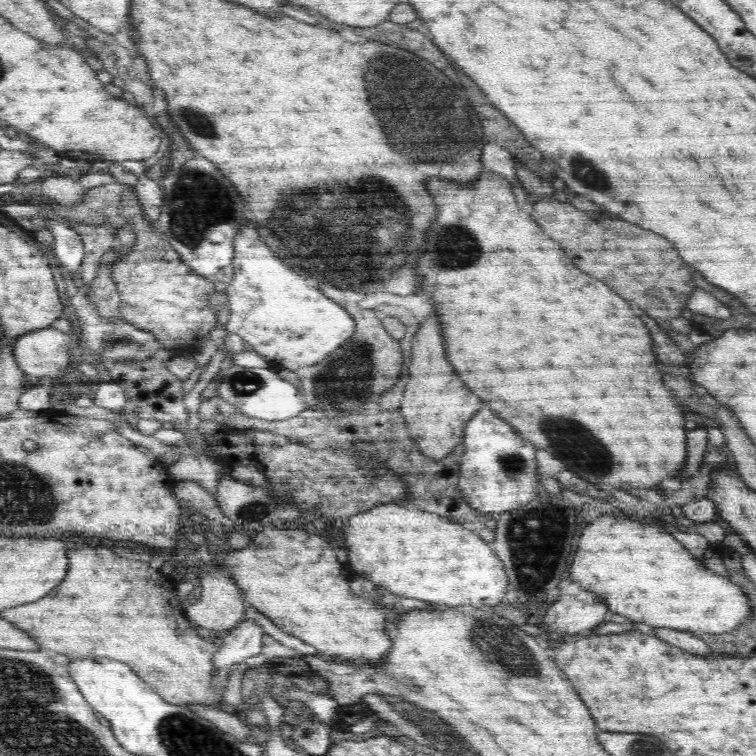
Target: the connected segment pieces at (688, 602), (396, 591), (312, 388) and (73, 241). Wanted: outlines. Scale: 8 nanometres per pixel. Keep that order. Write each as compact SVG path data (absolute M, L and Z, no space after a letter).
M600 516L584 530L584 536L580 537L579 542L580 548L574 556L570 582L578 581L582 589L598 593L611 613L626 616L634 623L644 622L651 627L716 636L738 628L751 616L752 606L742 589L727 577L718 576L704 568L676 538L658 524L642 524L630 516Z
M394 502L380 503L364 513L352 515L347 522L348 526L343 530L349 557L347 566L354 570L353 573L366 576L366 580L390 590L396 596L418 598L444 608L470 605L475 609L500 605L506 596L508 578L498 556L478 534L462 528L454 520Z
M374 311L374 318L354 318L354 336L344 345L328 355L326 360L305 366L294 374L302 382L302 400L306 408L322 410L324 418L344 418L348 414L358 414L364 403L380 398L388 392L399 376L402 368L400 343L390 337L382 326L381 315Z
M44 217L44 224L47 223L48 229L54 236L51 247L54 248L56 258L60 260L60 267L67 277L78 277L82 260L87 251L81 236L69 226L49 220Z

